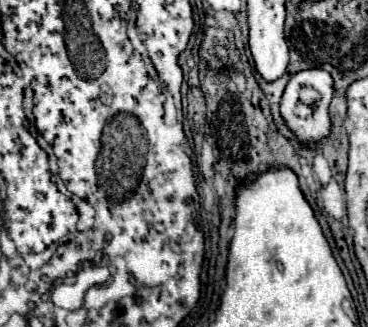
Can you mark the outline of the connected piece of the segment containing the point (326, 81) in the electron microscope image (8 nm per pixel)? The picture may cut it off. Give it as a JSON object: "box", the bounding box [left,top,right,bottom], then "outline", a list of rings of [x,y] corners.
{"box":[279,69,334,147],"outline":[[[309,69],[297,73],[297,77],[291,77],[291,83],[287,83],[279,109],[281,109],[281,117],[285,119],[285,125],[295,133],[299,145],[303,147],[309,147],[313,143],[317,145],[329,137],[331,131],[329,104],[334,97],[334,92],[332,77],[329,73],[323,73],[323,69]]]}

